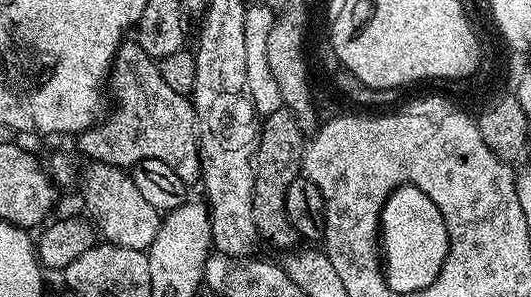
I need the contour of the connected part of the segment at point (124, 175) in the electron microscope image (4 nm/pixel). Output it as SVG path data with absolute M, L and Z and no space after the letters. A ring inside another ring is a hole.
M104 162L86 163L87 167L82 167L81 177L77 182L77 190L83 193L83 202L87 205L86 213L95 224L95 229L101 235L104 243L120 246L121 248L133 248L134 250L142 250L146 252L159 231L161 221L161 212L157 208L153 208L153 204L149 204L149 200L145 200L145 196L141 196L141 192L137 192L137 184L133 184L130 173L126 169L118 166L110 166Z

